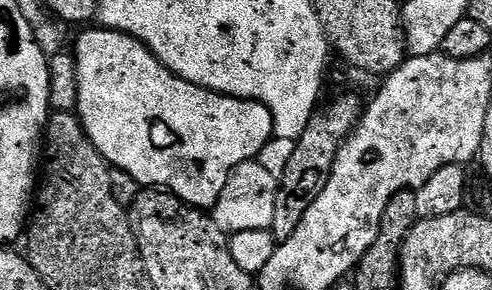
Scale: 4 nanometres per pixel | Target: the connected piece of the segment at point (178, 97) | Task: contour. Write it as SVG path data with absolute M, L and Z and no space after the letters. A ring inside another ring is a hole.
M101 26L79 32L82 33L72 47L78 71L76 115L92 146L100 150L111 169L119 168L124 174L132 174L143 189L165 190L180 197L191 208L213 209L230 175L242 164L255 159L274 136L270 111L260 102L225 96L174 75L128 34Z

